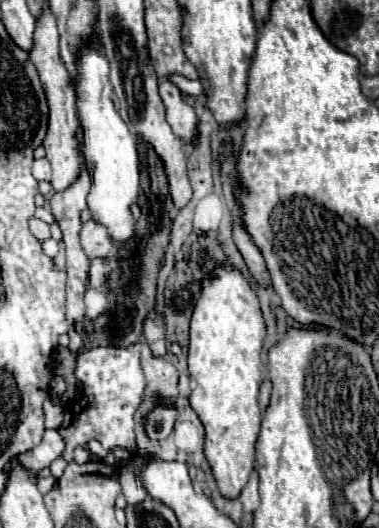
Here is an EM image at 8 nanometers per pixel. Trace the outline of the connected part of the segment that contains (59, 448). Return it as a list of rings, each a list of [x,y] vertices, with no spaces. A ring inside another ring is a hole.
[[[47,429],[45,435],[43,435],[43,441],[37,447],[33,447],[33,449],[17,455],[17,461],[33,477],[39,477],[45,467],[49,467],[57,457],[63,455],[63,451],[65,451],[65,439],[59,435],[59,431]]]

